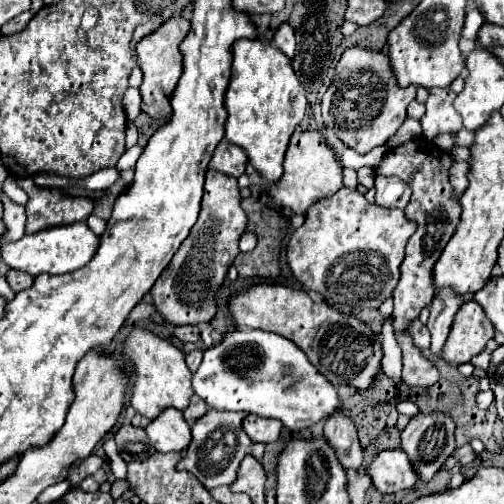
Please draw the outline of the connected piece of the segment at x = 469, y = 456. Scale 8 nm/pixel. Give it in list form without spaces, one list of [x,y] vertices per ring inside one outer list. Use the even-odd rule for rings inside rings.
[[[465,444],[465,446],[457,448],[457,450],[447,458],[445,466],[451,470],[451,468],[455,468],[455,466],[465,466],[465,464],[469,464],[469,462],[473,462],[475,458],[477,458],[477,454],[473,452],[473,448],[471,448],[469,444]]]

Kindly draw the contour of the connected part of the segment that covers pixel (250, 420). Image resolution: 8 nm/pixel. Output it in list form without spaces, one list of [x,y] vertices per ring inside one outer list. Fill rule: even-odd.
[[[249,414],[243,420],[243,428],[247,432],[247,436],[253,442],[261,442],[261,444],[271,444],[279,438],[283,424],[279,420],[269,420],[269,418],[261,418],[255,414]]]

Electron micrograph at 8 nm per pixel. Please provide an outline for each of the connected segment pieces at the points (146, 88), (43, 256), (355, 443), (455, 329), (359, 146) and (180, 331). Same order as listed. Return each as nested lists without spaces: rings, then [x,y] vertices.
[[[173,16],[137,44],[137,58],[139,58],[139,66],[143,70],[143,84],[139,88],[141,96],[143,96],[141,110],[145,114],[149,114],[151,118],[169,118],[171,116],[169,98],[183,72],[183,66],[181,66],[183,54],[179,52],[179,44],[187,36],[189,28],[191,28],[191,24],[183,16]]]
[[[73,222],[69,226],[57,226],[49,228],[37,234],[23,236],[17,242],[5,244],[1,258],[15,270],[27,272],[31,276],[39,276],[43,272],[47,274],[67,274],[83,268],[97,252],[99,248],[99,236],[95,236],[85,222]]]
[[[341,410],[325,420],[325,440],[335,450],[335,456],[345,470],[361,468],[363,450],[357,438],[357,428]]]
[[[475,300],[465,302],[455,314],[441,356],[449,364],[465,364],[485,350],[485,344],[493,338],[493,334],[495,328],[487,320],[483,308]]]
[[[351,46],[337,62],[333,82],[323,94],[323,122],[335,130],[345,146],[365,154],[375,146],[383,146],[397,132],[397,128],[407,118],[405,110],[409,102],[415,100],[415,94],[417,86],[401,88],[397,84],[389,56],[385,52]]]
[[[175,326],[173,336],[177,336],[181,342],[197,342],[199,340],[199,328],[197,326]]]

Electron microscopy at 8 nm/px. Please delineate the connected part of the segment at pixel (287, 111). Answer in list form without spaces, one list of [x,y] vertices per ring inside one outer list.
[[[247,38],[237,40],[233,46],[233,70],[225,94],[225,110],[225,140],[241,146],[249,156],[249,164],[267,182],[279,182],[289,138],[307,110],[305,88],[297,80],[291,60],[273,44]]]

